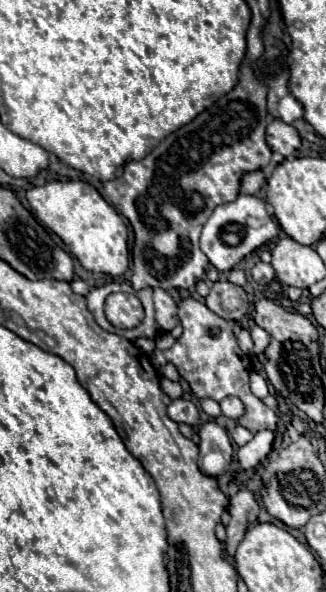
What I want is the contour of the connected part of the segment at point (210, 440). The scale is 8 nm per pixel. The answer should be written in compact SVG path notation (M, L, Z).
M208 421L200 427L198 466L206 475L217 477L229 471L232 461L232 445L226 429L216 421Z

